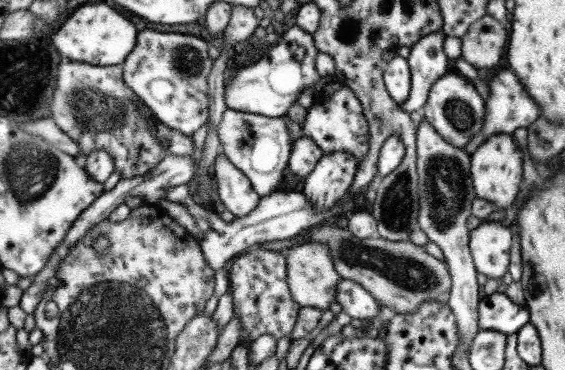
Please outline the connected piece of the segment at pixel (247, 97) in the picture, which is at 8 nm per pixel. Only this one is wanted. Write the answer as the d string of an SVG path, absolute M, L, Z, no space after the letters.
M298 26L280 29L278 42L266 49L255 63L243 67L235 65L223 85L223 100L227 109L244 113L260 114L264 117L284 116L289 106L297 102L300 92L319 80L315 70L315 49L311 34Z

